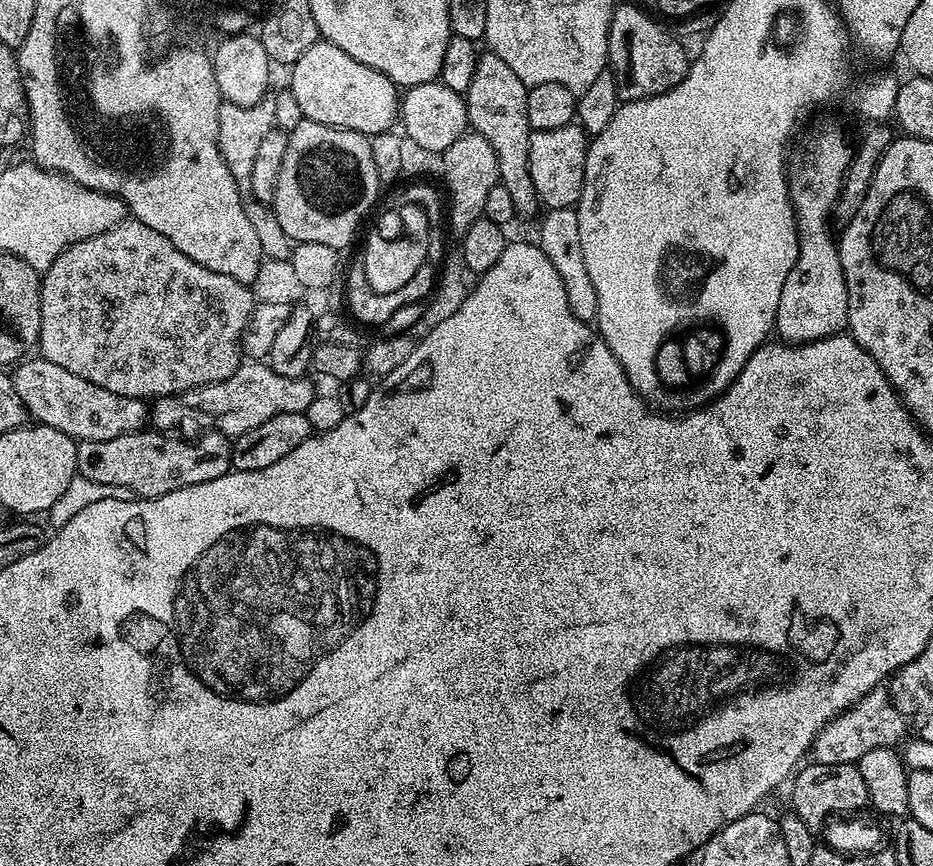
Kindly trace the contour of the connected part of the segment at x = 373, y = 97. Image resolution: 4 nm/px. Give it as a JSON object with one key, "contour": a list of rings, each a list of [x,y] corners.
{"contour":[[[318,42],[310,46],[310,50],[306,50],[306,54],[302,54],[302,58],[298,58],[298,62],[291,65],[290,72],[292,72],[290,89],[294,98],[298,100],[306,120],[332,124],[335,128],[349,128],[369,138],[379,132],[389,131],[397,123],[401,102],[398,85],[390,78],[386,78],[386,74],[370,66],[362,66],[362,62],[354,62],[354,58],[338,50],[338,46],[327,42]]]}

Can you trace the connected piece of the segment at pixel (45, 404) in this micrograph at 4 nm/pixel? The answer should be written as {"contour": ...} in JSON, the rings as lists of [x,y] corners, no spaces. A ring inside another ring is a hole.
{"contour":[[[44,357],[33,358],[25,359],[15,367],[12,381],[29,417],[37,423],[53,426],[77,442],[110,441],[122,433],[141,431],[145,427],[148,420],[145,401],[114,394]]]}

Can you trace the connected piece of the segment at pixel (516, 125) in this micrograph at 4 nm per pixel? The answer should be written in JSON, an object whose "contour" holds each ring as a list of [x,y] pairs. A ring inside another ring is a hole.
{"contour":[[[488,50],[485,56],[483,53],[477,59],[474,78],[466,93],[471,131],[490,142],[498,158],[499,183],[504,184],[520,216],[528,216],[538,208],[538,197],[530,178],[530,138],[533,130],[526,118],[528,90],[529,85],[524,84],[522,78],[518,78],[518,74],[514,74],[514,70],[502,62],[502,58]]]}

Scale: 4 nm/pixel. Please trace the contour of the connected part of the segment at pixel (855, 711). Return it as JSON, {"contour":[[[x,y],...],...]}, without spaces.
{"contour":[[[881,686],[868,692],[855,706],[828,723],[816,735],[810,754],[813,761],[820,765],[856,764],[869,750],[899,745],[905,730],[908,730],[907,717],[897,710],[889,689]]]}

